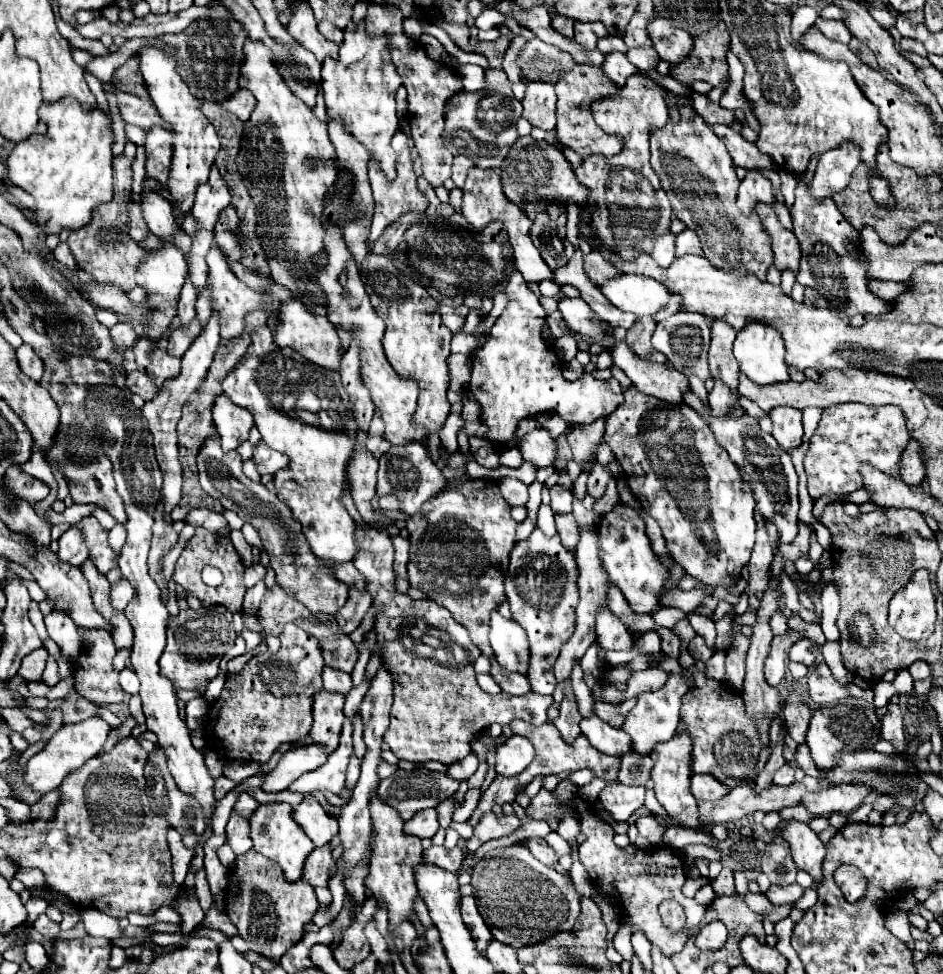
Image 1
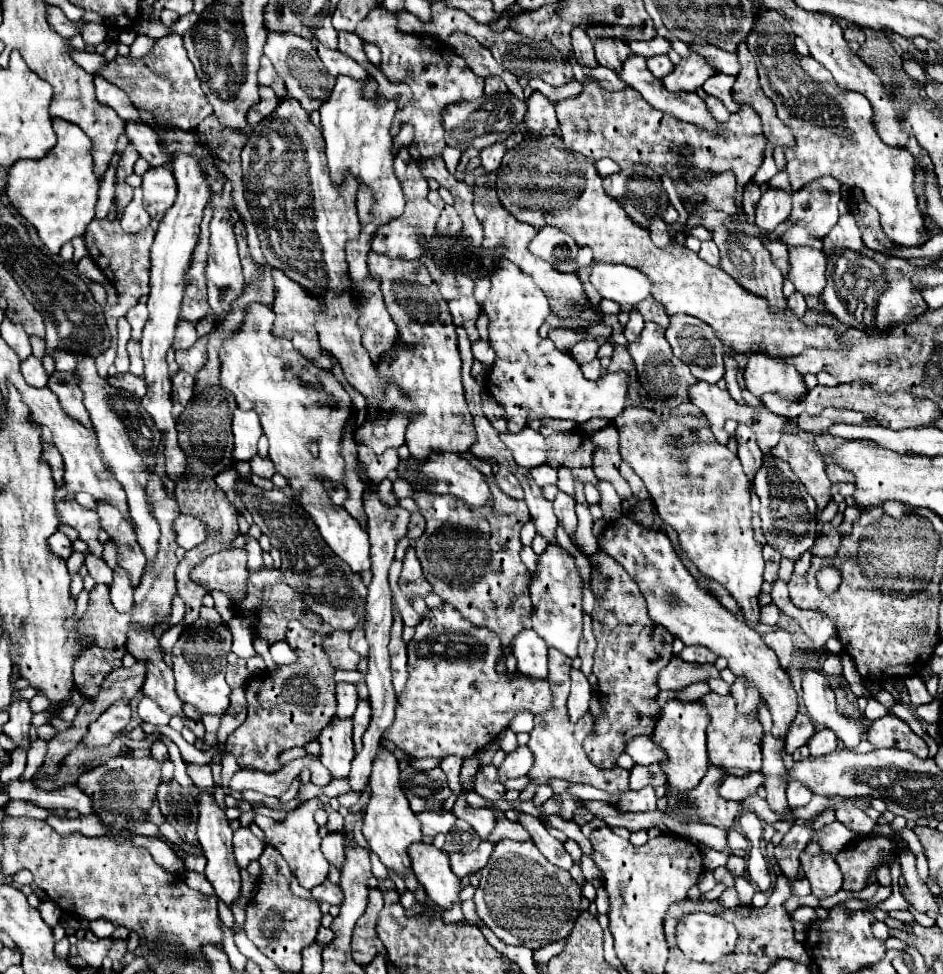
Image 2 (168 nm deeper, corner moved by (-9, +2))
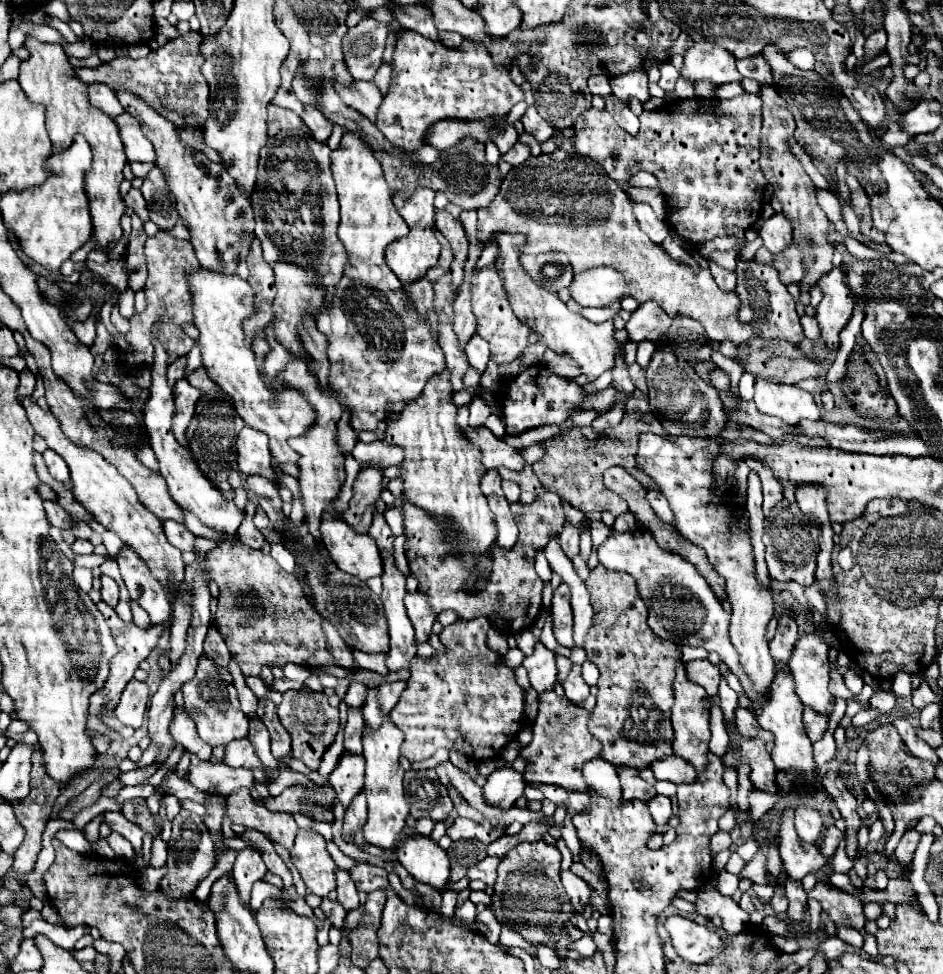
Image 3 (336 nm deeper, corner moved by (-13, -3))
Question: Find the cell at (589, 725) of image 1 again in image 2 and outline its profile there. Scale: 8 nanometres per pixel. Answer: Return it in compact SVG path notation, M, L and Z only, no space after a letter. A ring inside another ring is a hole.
M637 735L637 739L629 739L625 753L631 755L631 759L637 765L651 765L651 763L659 763L663 759L661 747L655 745L651 741L651 737L647 737L647 735Z

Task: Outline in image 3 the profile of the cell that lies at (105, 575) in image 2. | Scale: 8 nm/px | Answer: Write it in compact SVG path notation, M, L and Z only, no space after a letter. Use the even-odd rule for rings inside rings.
M101 576L101 596L103 596L103 600L111 606L111 608L115 608L115 604L119 602L119 586L115 584L115 580L111 580L109 576Z

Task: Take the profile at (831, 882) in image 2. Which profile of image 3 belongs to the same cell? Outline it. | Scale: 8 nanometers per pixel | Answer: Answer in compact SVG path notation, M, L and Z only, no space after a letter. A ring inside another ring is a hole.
M815 884L813 890L807 892L809 898L815 898L821 902L823 910L829 914L829 918L837 924L845 924L849 928L855 928L859 930L863 936L865 936L865 944L863 944L863 950L869 954L869 956L879 956L877 952L877 942L875 942L875 936L871 936L865 928L863 928L863 922L865 922L865 916L863 916L863 904L859 898L839 890L839 888L833 888L833 886L825 886L825 884Z

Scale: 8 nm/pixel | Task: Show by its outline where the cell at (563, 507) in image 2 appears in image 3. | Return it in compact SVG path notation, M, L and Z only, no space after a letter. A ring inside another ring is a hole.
M565 522L563 532L559 534L559 546L567 558L573 558L579 554L579 530L569 522Z

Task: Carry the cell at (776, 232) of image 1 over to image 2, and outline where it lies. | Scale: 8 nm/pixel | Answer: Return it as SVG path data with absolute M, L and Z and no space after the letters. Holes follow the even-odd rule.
M789 247L789 281L803 295L821 295L825 287L825 255L811 247Z

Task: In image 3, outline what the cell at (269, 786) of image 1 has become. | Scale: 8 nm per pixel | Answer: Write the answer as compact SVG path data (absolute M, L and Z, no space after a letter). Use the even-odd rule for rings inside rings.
M191 756L189 782L203 792L215 786L217 792L221 792L225 796L229 796L237 788L253 788L255 786L251 770L231 768L223 762L217 762L217 764L203 762L197 756Z

